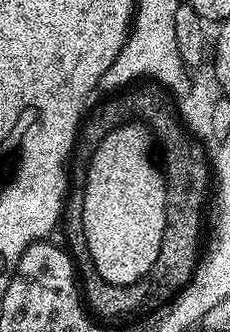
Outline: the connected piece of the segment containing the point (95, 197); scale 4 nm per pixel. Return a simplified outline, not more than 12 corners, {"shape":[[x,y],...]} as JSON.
{"shape":[[136,120],[99,141],[83,235],[109,284],[142,283],[165,232],[153,135]]}

